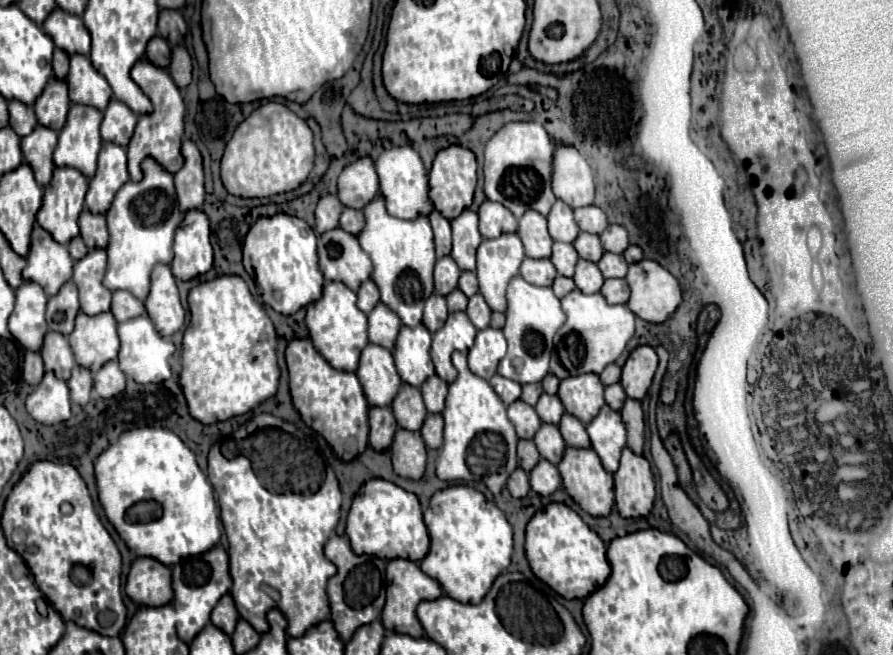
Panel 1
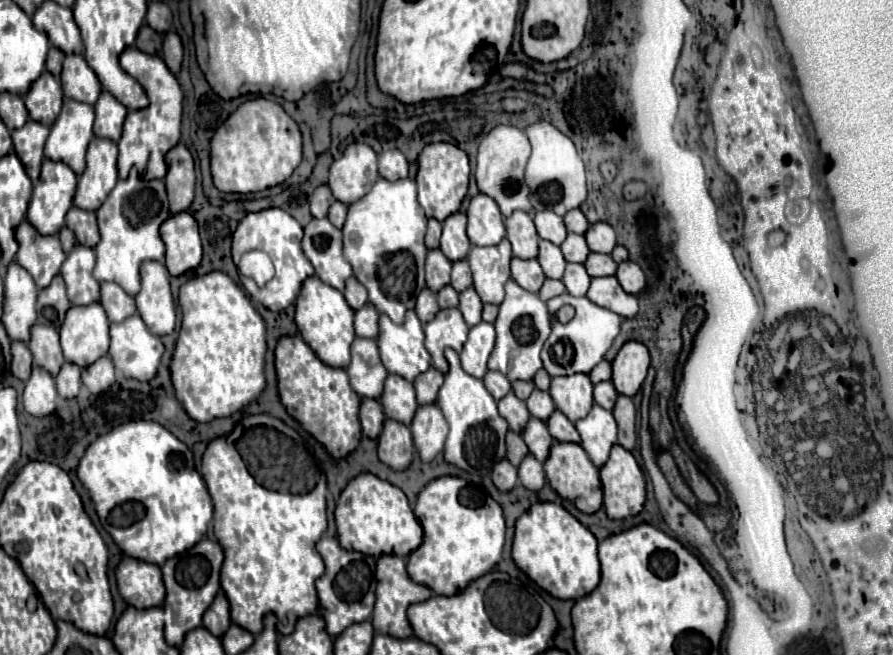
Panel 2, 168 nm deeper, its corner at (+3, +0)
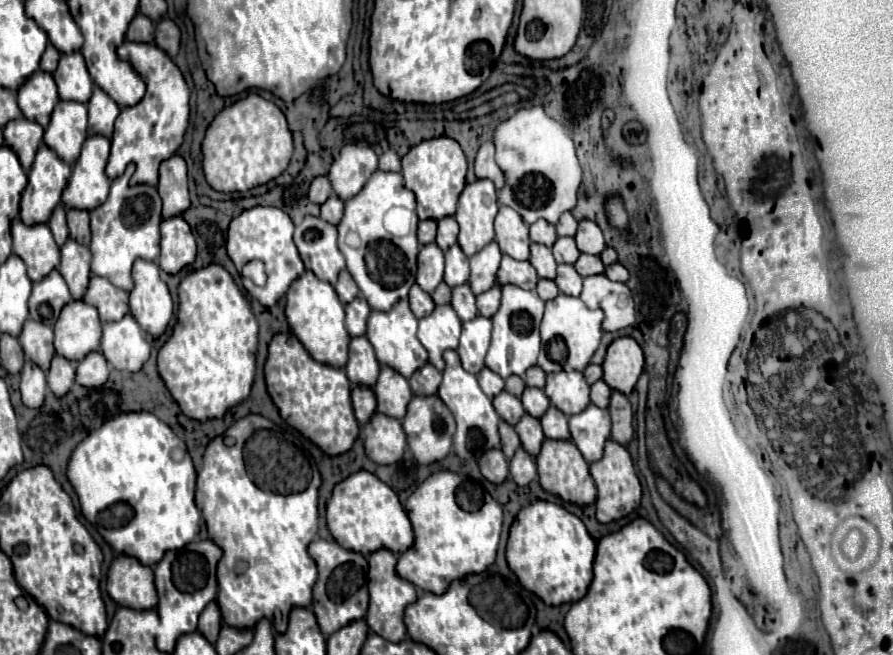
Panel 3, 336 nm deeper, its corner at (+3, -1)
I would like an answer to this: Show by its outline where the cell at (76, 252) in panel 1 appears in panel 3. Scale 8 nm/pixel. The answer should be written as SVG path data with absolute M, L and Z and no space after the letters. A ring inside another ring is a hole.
M59 205L53 211L53 215L51 215L51 219L49 219L47 225L49 225L49 229L51 229L57 245L61 247L69 239L69 229L67 229L67 223L65 223L65 209L63 209L63 205Z

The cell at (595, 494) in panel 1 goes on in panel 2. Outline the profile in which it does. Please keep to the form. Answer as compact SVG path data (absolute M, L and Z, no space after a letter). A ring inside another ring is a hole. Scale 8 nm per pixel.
M555 442L551 446L549 458L543 464L547 480L551 488L565 500L573 502L577 510L585 514L593 514L601 508L603 504L603 490L601 490L601 480L599 480L599 470L597 466L589 460L587 452L579 444L567 444L567 442Z

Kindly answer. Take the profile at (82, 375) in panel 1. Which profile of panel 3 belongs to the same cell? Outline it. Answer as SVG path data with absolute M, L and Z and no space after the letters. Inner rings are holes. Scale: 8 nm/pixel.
M55 355L53 361L51 361L51 369L47 373L47 385L49 385L49 389L57 397L63 397L71 389L73 381L75 381L75 367L73 367L73 363L67 361L65 357Z

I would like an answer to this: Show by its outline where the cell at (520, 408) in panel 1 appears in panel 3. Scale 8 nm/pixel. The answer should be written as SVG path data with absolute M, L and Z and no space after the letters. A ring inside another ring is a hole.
M503 391L499 395L493 397L493 407L495 411L499 413L499 417L503 421L507 421L509 425L517 425L519 419L525 415L525 409L523 409L523 403L519 397Z

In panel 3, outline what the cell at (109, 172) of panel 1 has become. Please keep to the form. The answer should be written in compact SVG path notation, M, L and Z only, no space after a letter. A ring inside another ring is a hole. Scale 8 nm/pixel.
M87 137L81 155L73 167L73 175L63 191L63 205L91 211L99 207L111 189L105 173L111 143L107 137Z

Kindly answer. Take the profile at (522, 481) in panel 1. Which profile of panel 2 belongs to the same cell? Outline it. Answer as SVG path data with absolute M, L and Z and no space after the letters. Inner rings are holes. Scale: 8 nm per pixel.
M507 458L495 464L491 476L493 476L493 484L499 490L511 490L517 484L517 468Z

